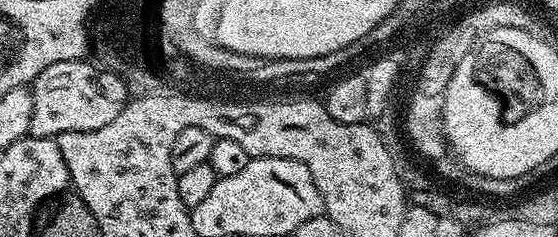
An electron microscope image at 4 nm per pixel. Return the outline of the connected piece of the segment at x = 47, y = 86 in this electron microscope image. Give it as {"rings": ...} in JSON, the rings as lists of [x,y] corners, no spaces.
{"rings":[[[85,59],[60,61],[51,63],[51,67],[47,67],[31,82],[33,114],[29,131],[32,136],[54,137],[67,131],[95,131],[99,127],[107,127],[107,123],[115,119],[122,102],[112,101],[97,86],[93,71],[95,72],[94,66]]]}

